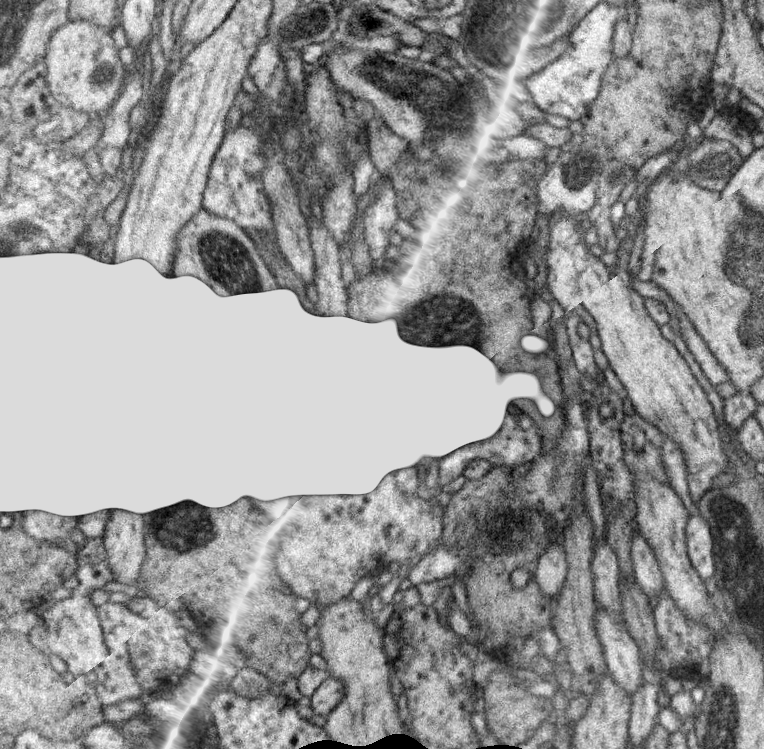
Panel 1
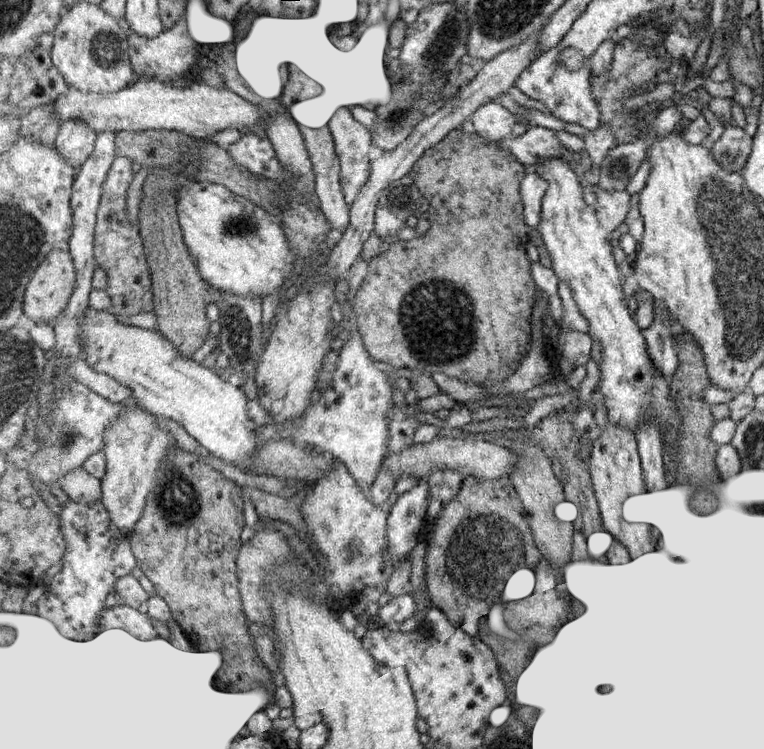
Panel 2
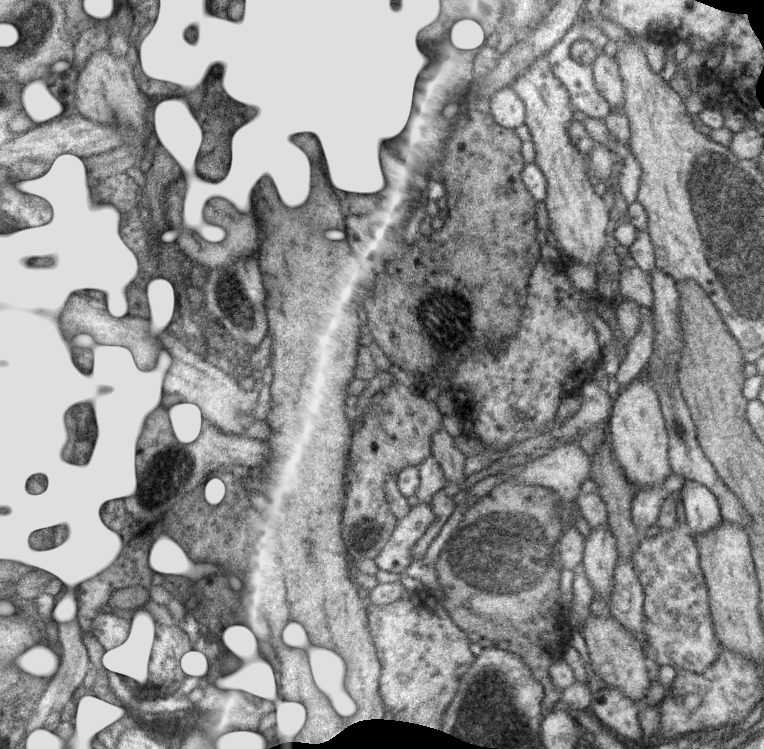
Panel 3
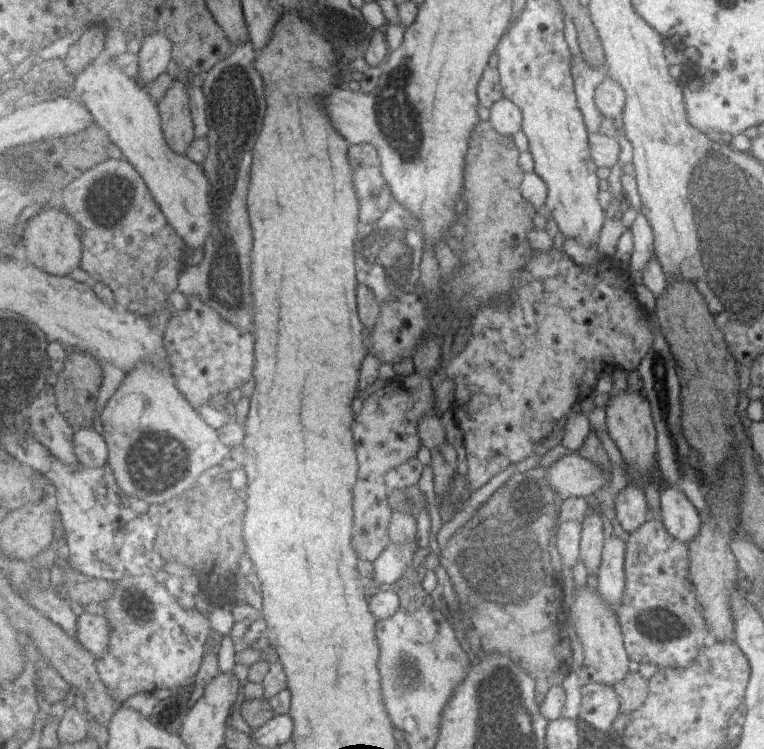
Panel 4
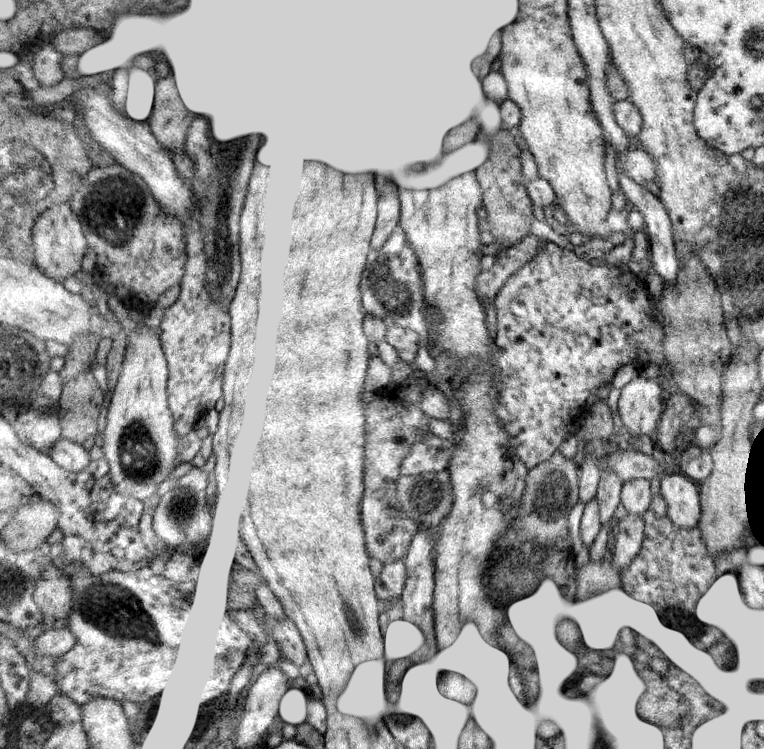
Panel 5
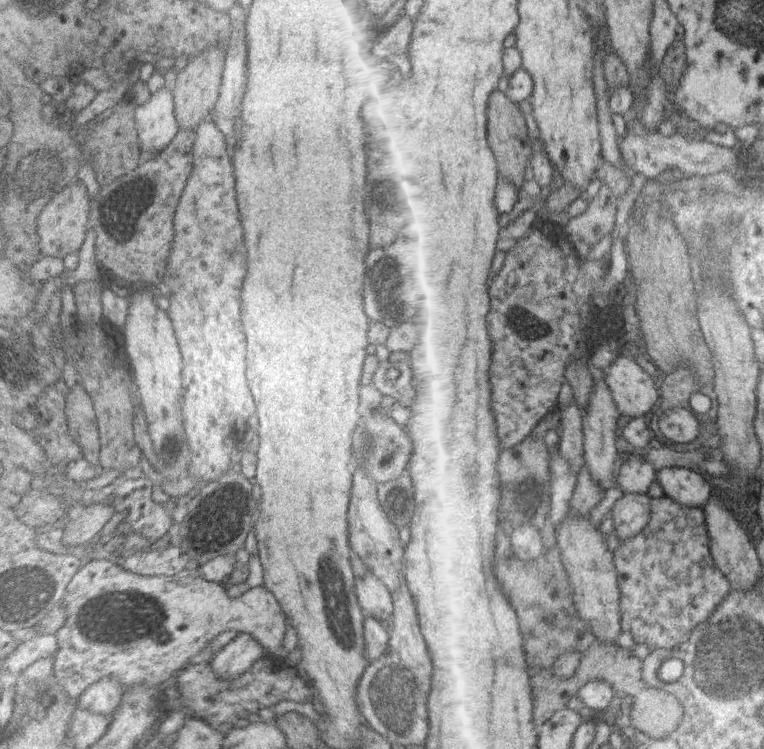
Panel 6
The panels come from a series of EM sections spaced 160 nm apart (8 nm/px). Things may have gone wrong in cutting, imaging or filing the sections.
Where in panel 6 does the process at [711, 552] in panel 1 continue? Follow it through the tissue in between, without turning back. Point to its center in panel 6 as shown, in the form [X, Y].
[692, 489]

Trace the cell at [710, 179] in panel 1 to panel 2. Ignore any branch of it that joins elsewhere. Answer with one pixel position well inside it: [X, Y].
[735, 146]

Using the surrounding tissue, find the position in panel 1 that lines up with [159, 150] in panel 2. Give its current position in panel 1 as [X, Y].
[153, 164]

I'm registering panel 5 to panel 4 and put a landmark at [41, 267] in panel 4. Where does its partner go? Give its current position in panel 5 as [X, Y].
[51, 279]

